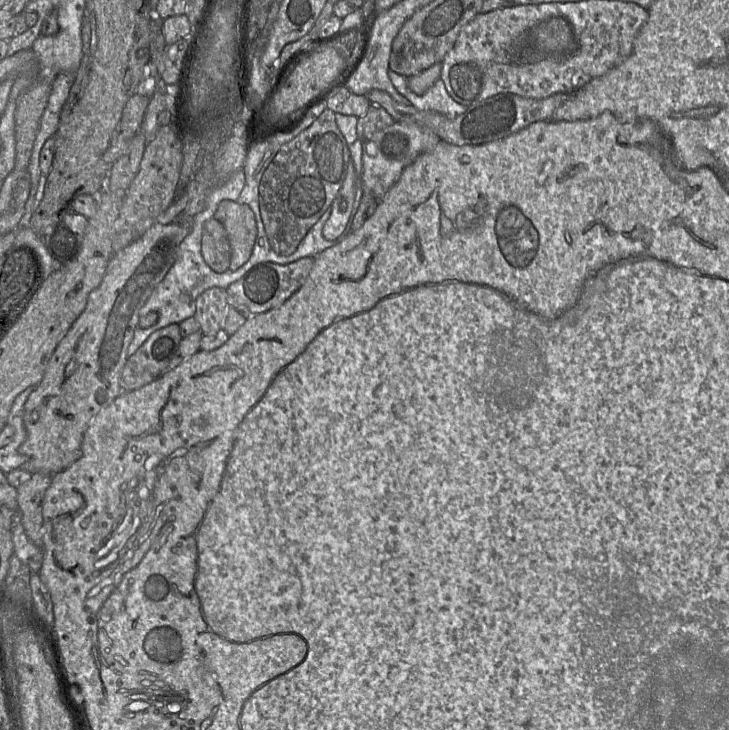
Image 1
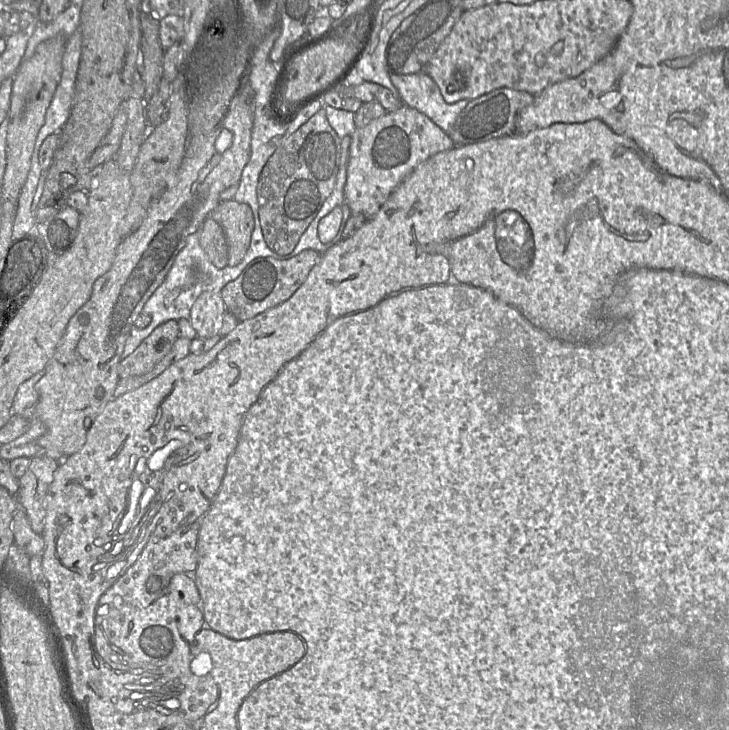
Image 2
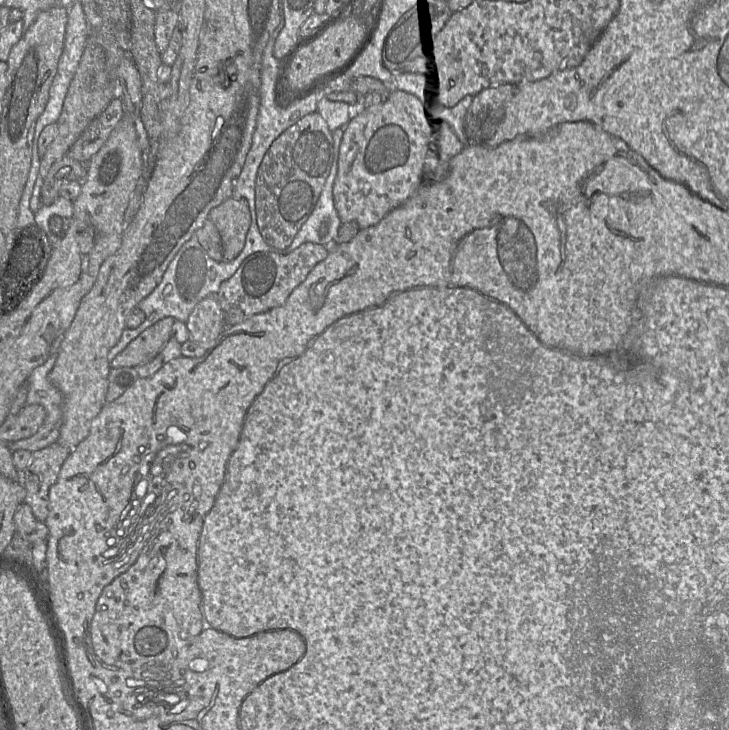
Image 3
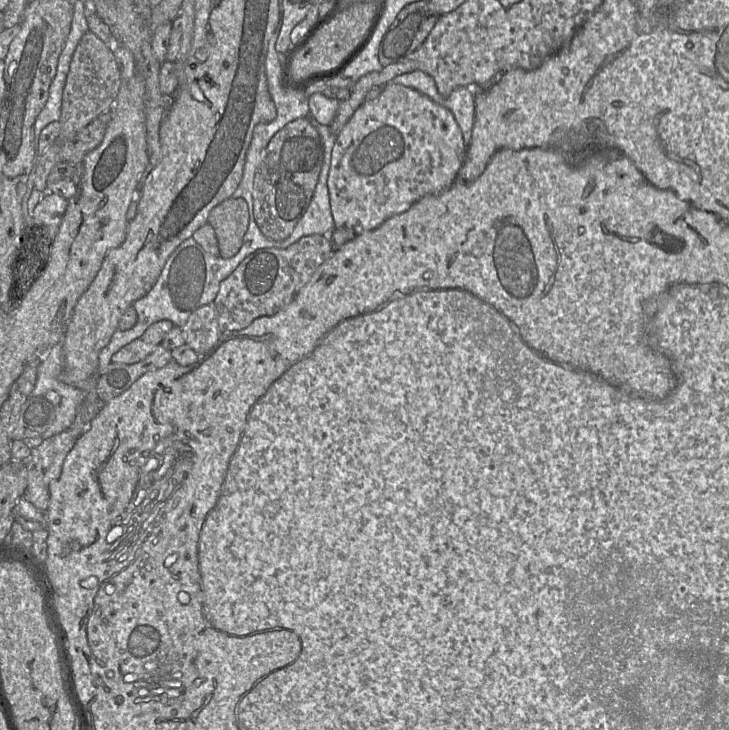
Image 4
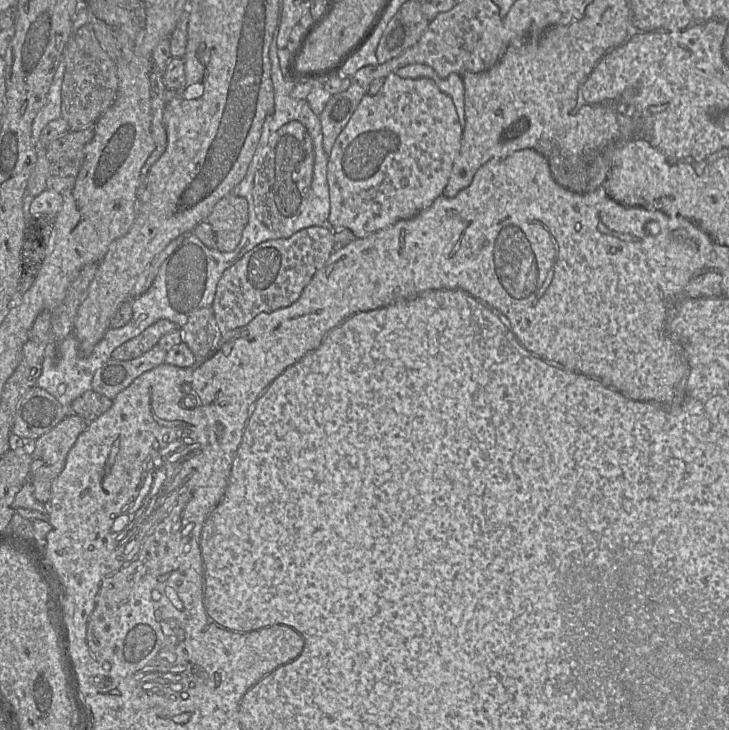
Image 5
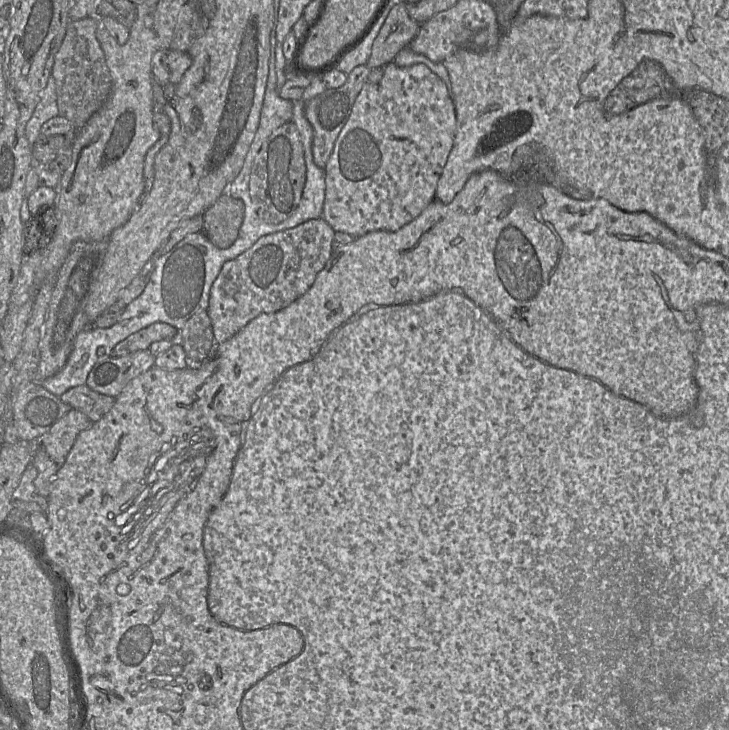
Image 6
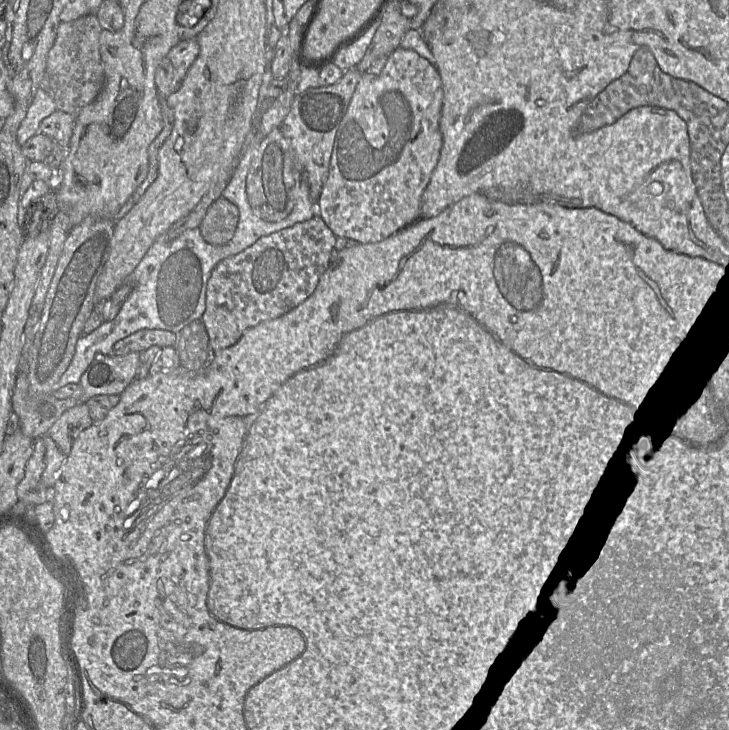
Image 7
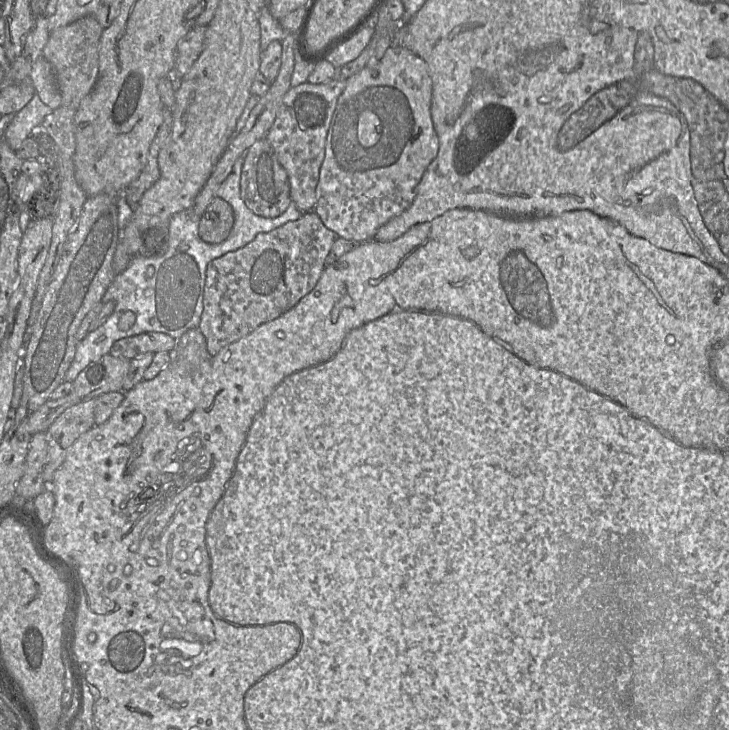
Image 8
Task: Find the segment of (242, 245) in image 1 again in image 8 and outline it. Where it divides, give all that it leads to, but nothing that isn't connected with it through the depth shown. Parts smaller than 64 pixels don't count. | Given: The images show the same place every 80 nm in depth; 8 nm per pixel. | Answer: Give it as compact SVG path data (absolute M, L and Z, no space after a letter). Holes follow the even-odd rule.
M215 195L200 216L198 235L208 244L218 244L228 238L233 224L231 205Z

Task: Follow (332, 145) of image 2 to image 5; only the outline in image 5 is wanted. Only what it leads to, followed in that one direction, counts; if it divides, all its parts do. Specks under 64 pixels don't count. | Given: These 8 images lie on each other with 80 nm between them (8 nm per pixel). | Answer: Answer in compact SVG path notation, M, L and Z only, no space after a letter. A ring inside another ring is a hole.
M300 121L287 123L270 136L252 190L256 216L269 229L279 231L292 224L303 211L313 178L314 159L313 141Z

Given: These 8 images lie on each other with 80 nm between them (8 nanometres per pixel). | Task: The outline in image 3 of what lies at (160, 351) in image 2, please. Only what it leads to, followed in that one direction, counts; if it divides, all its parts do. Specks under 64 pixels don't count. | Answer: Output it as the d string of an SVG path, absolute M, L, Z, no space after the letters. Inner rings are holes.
M164 317L132 340L110 362L111 368L136 367L154 359L171 338L173 317Z

